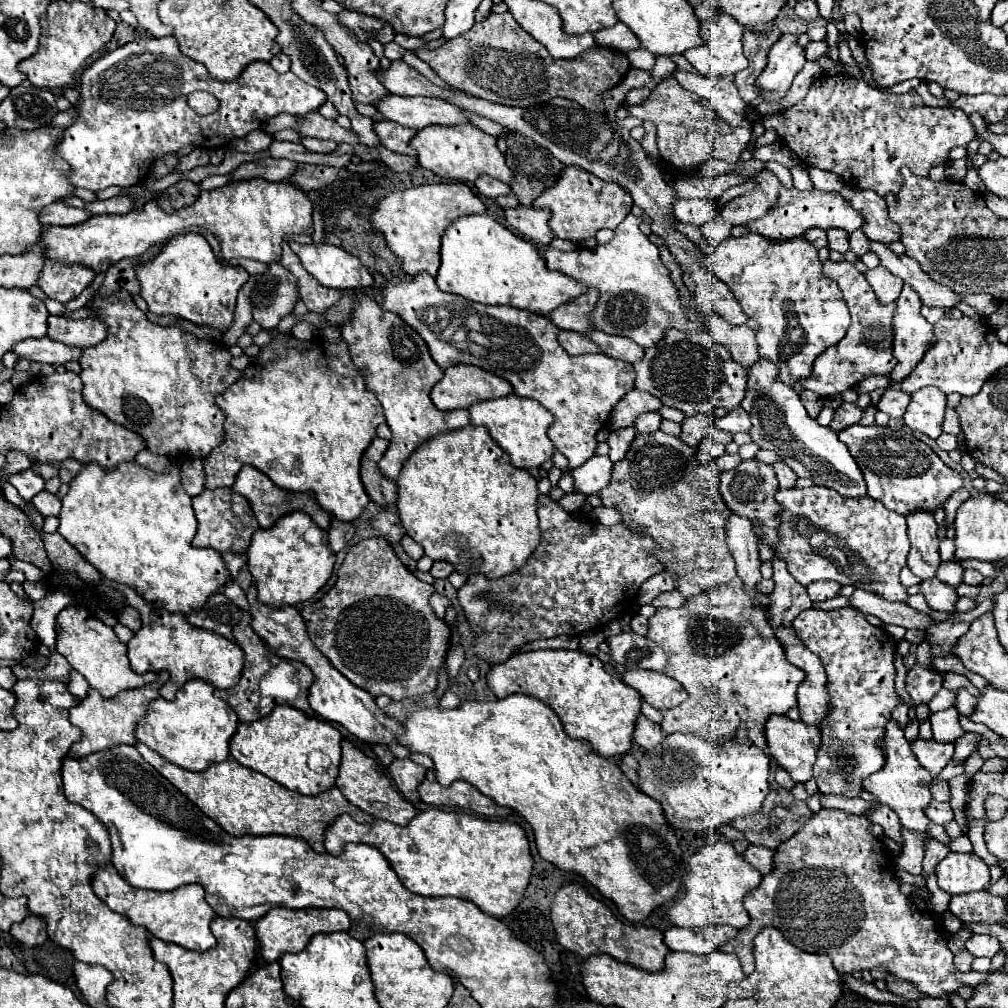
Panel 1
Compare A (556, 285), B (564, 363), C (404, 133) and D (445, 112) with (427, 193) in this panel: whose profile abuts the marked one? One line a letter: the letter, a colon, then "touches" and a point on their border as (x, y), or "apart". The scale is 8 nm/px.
A: touches (445, 231)
B: touches (425, 272)
C: apart
D: apart

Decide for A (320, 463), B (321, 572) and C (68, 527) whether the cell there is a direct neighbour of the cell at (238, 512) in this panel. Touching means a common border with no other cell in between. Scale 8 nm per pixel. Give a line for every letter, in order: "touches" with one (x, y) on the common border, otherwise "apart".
A: touches (218, 488)
B: touches (250, 540)
C: touches (196, 532)

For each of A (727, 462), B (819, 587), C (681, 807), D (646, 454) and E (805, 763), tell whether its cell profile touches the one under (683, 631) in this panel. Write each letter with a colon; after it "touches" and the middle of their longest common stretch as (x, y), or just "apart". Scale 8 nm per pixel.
A: apart
B: apart
C: touches (725, 741)
D: touches (713, 588)
E: touches (765, 727)

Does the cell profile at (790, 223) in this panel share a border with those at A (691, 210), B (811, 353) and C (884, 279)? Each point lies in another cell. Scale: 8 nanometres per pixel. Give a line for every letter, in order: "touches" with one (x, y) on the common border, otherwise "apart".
A: apart
B: touches (757, 232)
C: apart

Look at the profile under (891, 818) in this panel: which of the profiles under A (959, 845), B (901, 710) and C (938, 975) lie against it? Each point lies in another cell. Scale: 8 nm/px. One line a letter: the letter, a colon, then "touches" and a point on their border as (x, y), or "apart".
A: apart
B: apart
C: touches (869, 819)

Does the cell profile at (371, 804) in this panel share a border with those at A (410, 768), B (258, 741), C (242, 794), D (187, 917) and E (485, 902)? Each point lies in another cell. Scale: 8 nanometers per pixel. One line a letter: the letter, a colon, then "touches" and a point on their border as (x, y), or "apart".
A: touches (399, 791)
B: touches (339, 763)
C: touches (353, 804)
D: apart
E: touches (394, 822)

